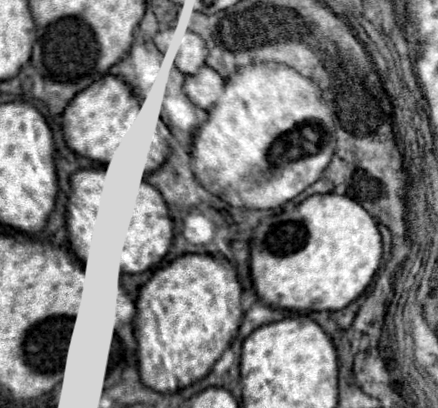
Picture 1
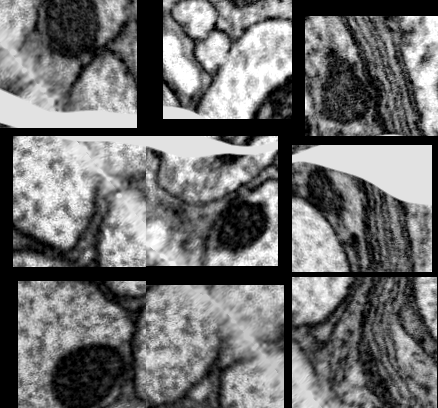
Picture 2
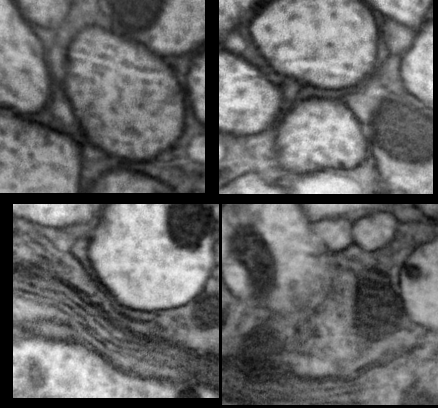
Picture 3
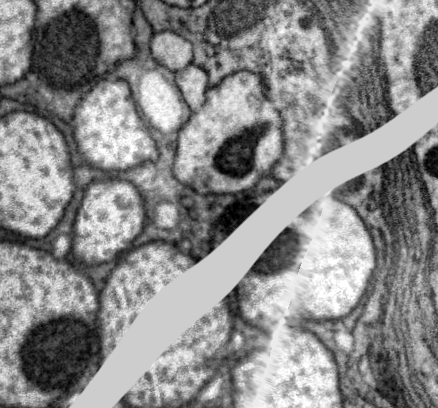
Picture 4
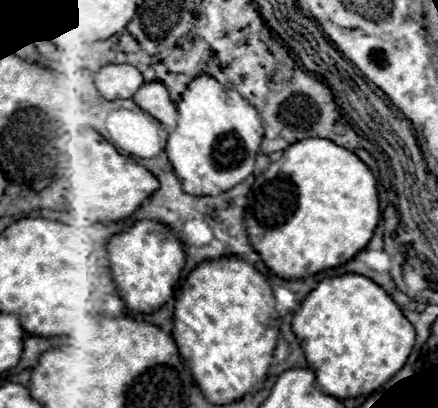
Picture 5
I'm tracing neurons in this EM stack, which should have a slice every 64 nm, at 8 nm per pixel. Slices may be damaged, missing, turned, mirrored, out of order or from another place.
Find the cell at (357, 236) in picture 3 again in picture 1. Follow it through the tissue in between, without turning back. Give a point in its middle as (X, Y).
(188, 48)

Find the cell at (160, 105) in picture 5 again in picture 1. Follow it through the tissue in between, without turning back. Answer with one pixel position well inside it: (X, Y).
(201, 90)

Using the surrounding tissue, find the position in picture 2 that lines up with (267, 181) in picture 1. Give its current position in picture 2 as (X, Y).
(222, 166)

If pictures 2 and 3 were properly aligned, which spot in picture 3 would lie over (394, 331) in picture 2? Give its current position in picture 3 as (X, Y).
(47, 310)

